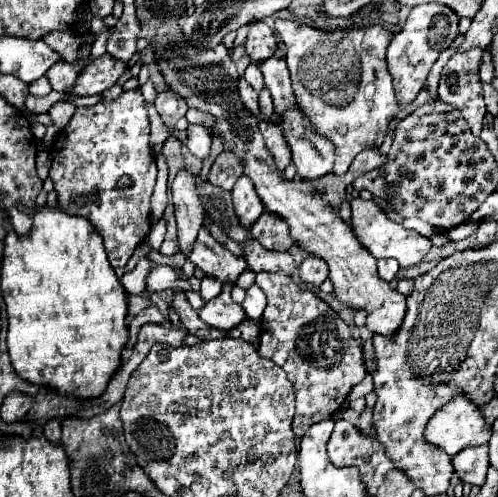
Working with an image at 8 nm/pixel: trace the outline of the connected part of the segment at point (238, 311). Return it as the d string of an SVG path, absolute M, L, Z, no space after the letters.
M224 284L219 296L206 302L198 311L203 322L207 322L217 330L231 330L245 320L245 310L241 308L241 304L235 304L231 300L232 288L233 284Z

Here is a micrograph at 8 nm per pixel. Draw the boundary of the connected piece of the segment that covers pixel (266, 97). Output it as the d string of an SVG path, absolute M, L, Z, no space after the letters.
M264 87L263 90L259 93L259 103L261 113L264 115L263 118L268 120L269 116L271 116L273 113L274 106L270 92L266 87Z

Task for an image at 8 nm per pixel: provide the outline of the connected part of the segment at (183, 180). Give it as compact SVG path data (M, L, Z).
M179 170L171 186L171 196L173 196L173 206L175 206L181 252L187 256L193 248L199 228L203 226L203 216L205 216L203 204L197 196L195 176L187 170Z

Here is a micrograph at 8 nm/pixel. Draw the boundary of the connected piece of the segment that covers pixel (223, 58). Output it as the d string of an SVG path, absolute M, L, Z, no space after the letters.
M163 26L159 28L157 36L153 38L153 46L157 52L159 68L175 92L195 92L201 94L199 108L203 112L209 112L217 118L215 134L223 136L225 148L233 150L239 158L245 162L243 174L249 176L255 184L255 190L265 204L265 208L273 214L283 216L289 222L293 240L309 250L311 254L323 258L329 264L329 278L335 286L335 296L353 308L365 308L367 310L367 328L375 334L391 336L403 316L405 316L405 296L399 292L393 292L389 282L383 282L377 276L377 260L359 244L355 232L351 226L347 226L339 216L339 206L345 200L345 188L351 184L357 176L383 166L385 156L379 148L367 148L359 152L347 170L347 174L327 174L319 180L287 180L287 184L279 184L285 180L285 176L275 168L275 162L271 154L265 148L263 136L257 128L259 118L251 116L245 106L241 104L237 96L237 70L229 56L229 50L219 44L213 50L195 50L189 46L181 34L179 26Z

